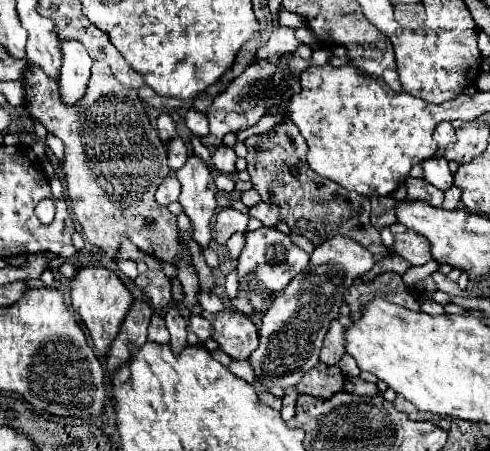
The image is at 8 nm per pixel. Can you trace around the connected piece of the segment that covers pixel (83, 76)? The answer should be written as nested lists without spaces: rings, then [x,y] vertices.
[[[61,40],[61,70],[59,70],[59,90],[65,98],[65,104],[75,104],[85,92],[89,70],[93,60],[87,56],[85,48],[77,40]]]

